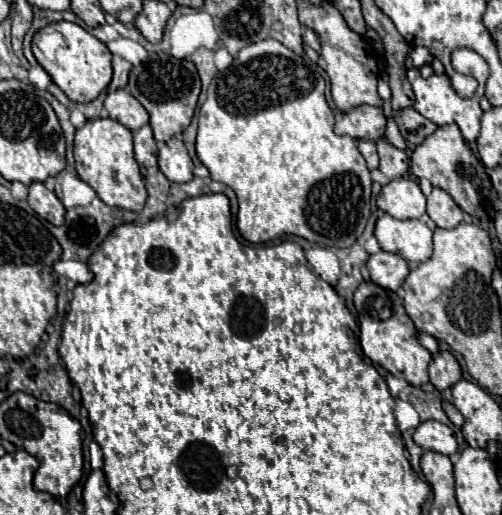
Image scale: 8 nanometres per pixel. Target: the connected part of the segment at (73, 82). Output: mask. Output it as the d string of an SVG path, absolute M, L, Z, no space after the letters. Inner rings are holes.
M54 22L38 31L32 41L32 52L36 56L36 60L42 64L42 68L52 76L54 84L64 90L64 94L74 100L74 102L92 102L108 84L112 78L112 54L106 48L106 44L102 44L98 38L94 38L92 34L88 34L82 26L72 24L72 22ZM46 32L60 32L66 40L66 47L56 50L55 59L48 59L42 50L38 48L40 35Z

